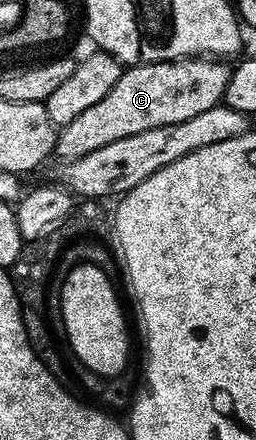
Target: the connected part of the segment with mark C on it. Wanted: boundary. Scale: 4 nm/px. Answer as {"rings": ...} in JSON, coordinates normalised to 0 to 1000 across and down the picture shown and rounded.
{"rings":[[[730,132],[703,141],[559,141],[547,150],[496,150],[453,184],[449,198],[402,225],[297,264],[262,286],[223,298],[211,350],[242,364],[309,359],[406,327],[441,327],[449,318],[484,318],[484,309],[531,309],[531,300],[578,300],[578,291],[625,291],[656,282],[703,282],[813,255],[813,245],[855,239],[891,214],[906,186],[906,159],[879,139],[801,132]]]}

